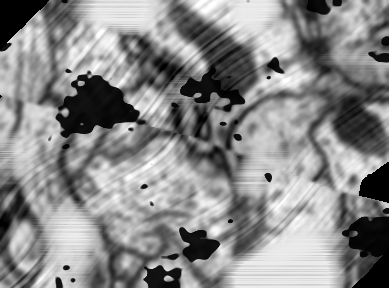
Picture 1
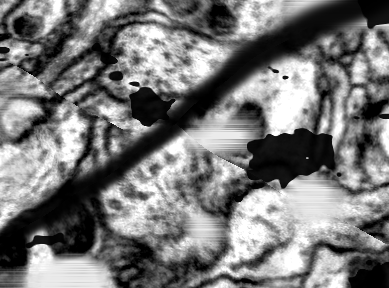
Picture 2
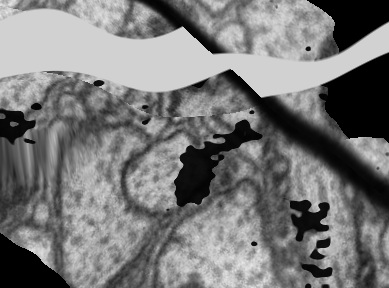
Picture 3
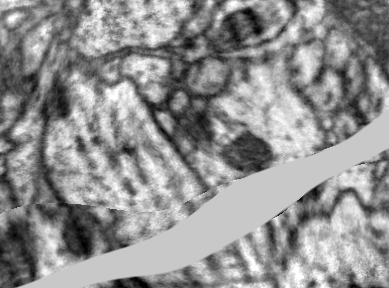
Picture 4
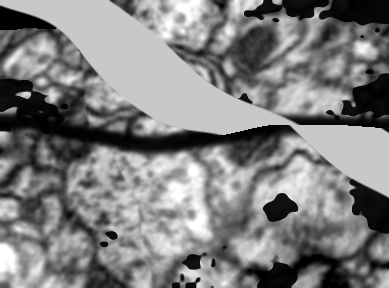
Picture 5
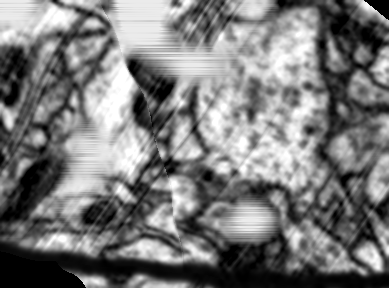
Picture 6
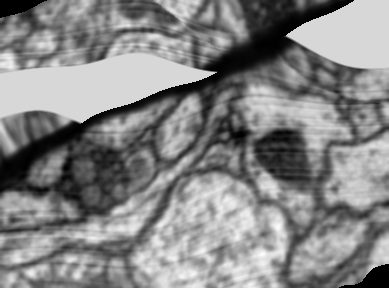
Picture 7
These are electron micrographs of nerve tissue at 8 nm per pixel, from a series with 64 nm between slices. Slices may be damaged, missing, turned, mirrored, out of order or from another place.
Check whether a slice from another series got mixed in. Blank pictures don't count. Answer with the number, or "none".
3

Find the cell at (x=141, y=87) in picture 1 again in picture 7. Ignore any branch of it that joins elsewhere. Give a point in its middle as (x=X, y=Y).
(x=180, y=129)

